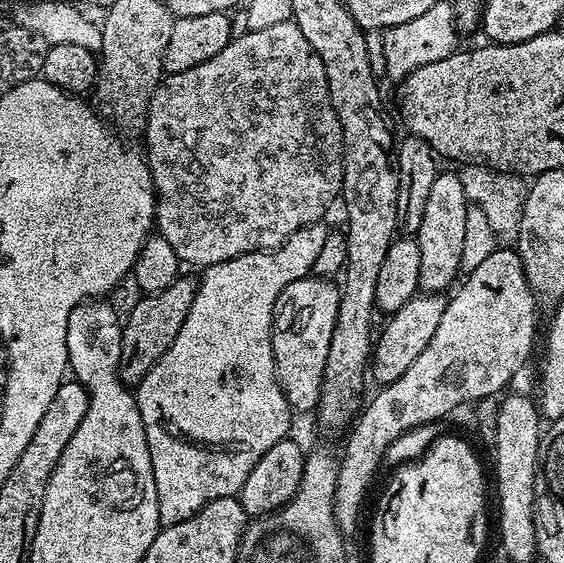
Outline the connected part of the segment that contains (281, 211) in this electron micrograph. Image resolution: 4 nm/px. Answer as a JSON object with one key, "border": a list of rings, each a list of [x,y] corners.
{"border":[[[293,19],[243,33],[243,36],[235,35],[230,44],[224,46],[220,54],[208,58],[208,62],[200,62],[200,66],[192,66],[192,70],[163,75],[156,94],[152,94],[150,109],[146,112],[144,155],[154,183],[157,235],[164,237],[168,246],[176,250],[183,265],[199,264],[202,270],[249,252],[279,248],[296,230],[319,223],[323,219],[322,215],[329,210],[330,203],[339,199],[342,190],[342,131],[328,94],[328,78],[324,74],[324,62],[320,62],[320,54],[308,46],[308,38],[304,38],[300,26],[296,26]]]}

